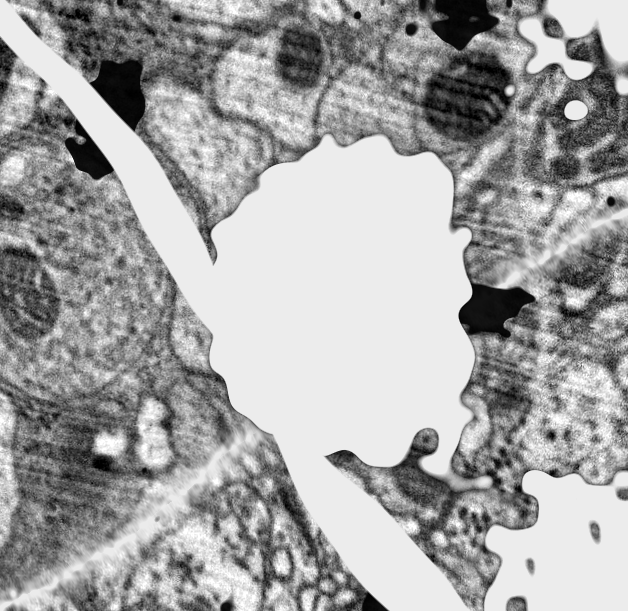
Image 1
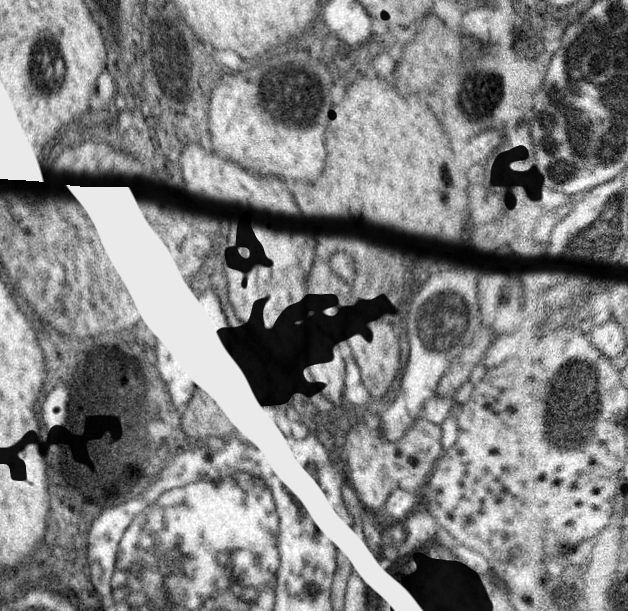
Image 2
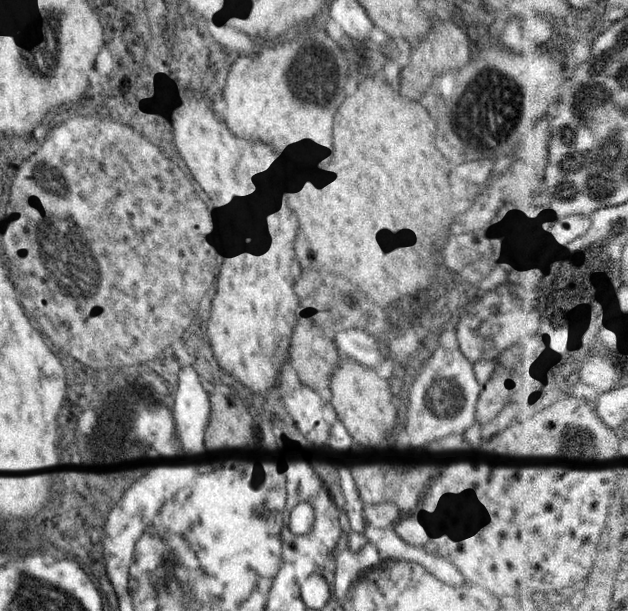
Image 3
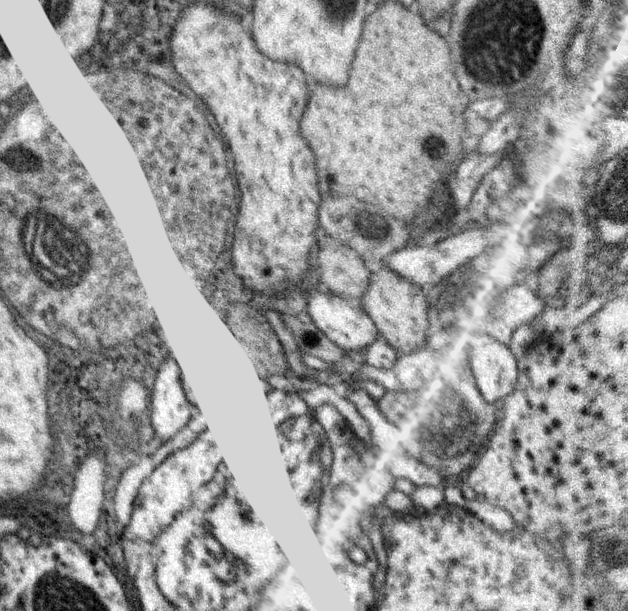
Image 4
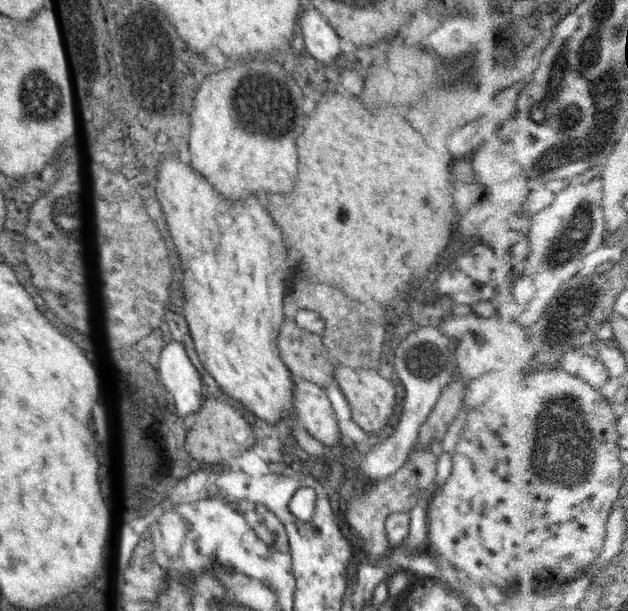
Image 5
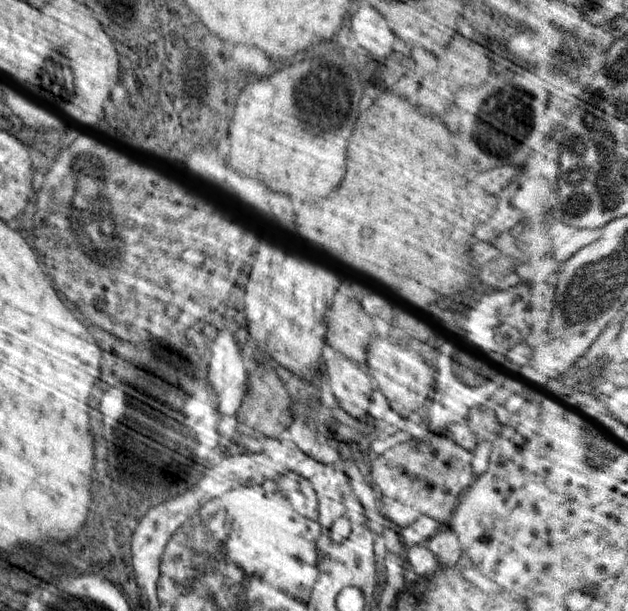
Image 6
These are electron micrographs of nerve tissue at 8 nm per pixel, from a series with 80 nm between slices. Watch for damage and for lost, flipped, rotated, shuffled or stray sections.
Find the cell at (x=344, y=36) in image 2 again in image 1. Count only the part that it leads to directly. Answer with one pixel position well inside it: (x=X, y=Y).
(x=322, y=1)

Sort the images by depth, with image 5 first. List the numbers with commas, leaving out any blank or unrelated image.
5, 2, 6, 3, 1, 4

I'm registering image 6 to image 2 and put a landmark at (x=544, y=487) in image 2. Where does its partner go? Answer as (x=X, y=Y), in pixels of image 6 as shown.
(x=570, y=522)

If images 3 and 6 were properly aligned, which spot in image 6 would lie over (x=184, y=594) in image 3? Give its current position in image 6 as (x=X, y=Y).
(x=212, y=604)

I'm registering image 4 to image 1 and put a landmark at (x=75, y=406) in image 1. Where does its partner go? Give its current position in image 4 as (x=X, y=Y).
(x=111, y=354)

